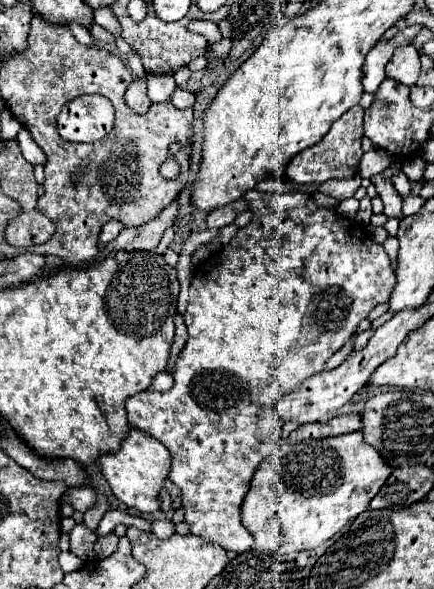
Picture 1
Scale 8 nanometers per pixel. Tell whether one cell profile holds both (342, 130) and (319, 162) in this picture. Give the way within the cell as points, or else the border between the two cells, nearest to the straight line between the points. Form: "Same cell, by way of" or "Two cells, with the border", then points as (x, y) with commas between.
Same cell, by way of (327, 145)

